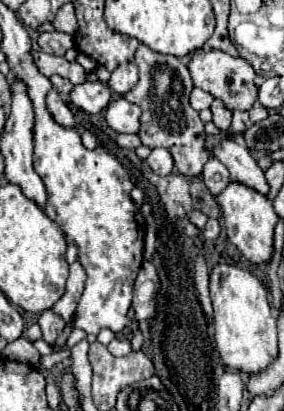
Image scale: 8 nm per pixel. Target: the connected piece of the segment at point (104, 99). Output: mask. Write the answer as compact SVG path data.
M87 81L83 85L77 85L71 91L69 99L75 107L79 107L87 113L101 113L111 101L111 89L101 81L95 81L95 83Z

